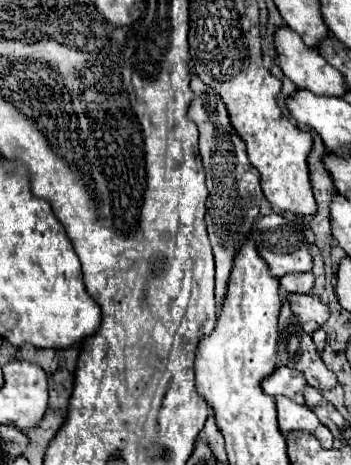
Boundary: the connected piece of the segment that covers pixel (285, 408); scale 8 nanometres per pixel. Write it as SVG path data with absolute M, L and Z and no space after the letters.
M278 395L274 399L276 399L276 407L278 407L278 423L280 423L282 433L308 431L308 433L318 437L318 441L324 445L324 449L332 449L334 437L318 421L318 417L314 415L312 409L308 409L306 405L298 405L296 401L292 401L288 397L282 397L282 395Z

